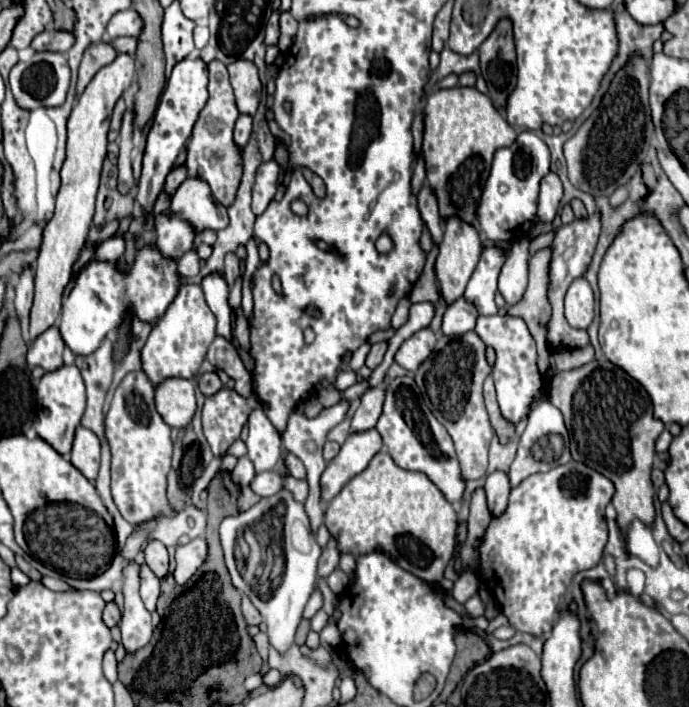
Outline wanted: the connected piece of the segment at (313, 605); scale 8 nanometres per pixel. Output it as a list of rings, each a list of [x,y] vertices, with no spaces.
[[[315,591],[313,595],[311,595],[311,599],[309,599],[309,603],[305,605],[305,611],[303,611],[303,617],[305,619],[311,619],[319,609],[321,609],[321,605],[323,605],[323,599],[321,599],[321,593],[319,591]]]

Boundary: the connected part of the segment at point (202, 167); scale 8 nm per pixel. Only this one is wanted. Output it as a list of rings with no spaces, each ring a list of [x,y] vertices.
[[[211,61],[209,63],[209,101],[193,127],[191,139],[185,145],[185,151],[187,151],[185,167],[189,177],[205,181],[211,187],[215,201],[219,201],[225,207],[229,207],[235,201],[237,189],[243,177],[243,151],[233,139],[233,127],[237,117],[239,117],[239,109],[235,103],[233,87],[229,83],[227,67],[221,61]]]

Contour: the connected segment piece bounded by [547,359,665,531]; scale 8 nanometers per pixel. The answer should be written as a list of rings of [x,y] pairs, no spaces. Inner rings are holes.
[[[595,359],[579,369],[557,373],[549,383],[547,397],[565,417],[573,459],[613,481],[613,505],[619,515],[617,523],[621,531],[625,531],[633,519],[641,519],[651,525],[655,519],[651,465],[655,457],[655,441],[665,429],[665,423],[653,417],[651,399],[641,383],[611,361]]]

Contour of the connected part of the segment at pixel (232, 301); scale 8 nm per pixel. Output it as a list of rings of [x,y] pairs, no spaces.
[[[239,276],[229,292],[229,305],[232,310],[241,307],[242,299],[242,277]]]

